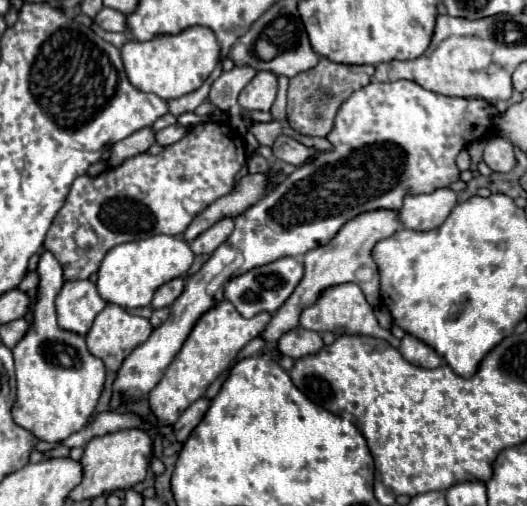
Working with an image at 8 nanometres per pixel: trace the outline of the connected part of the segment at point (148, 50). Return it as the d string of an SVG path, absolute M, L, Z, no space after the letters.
M198 25L188 27L178 35L156 35L150 41L130 39L122 45L120 51L122 51L122 61L130 83L136 89L154 93L166 101L196 91L214 71L220 57L220 45L212 29L198 27Z

